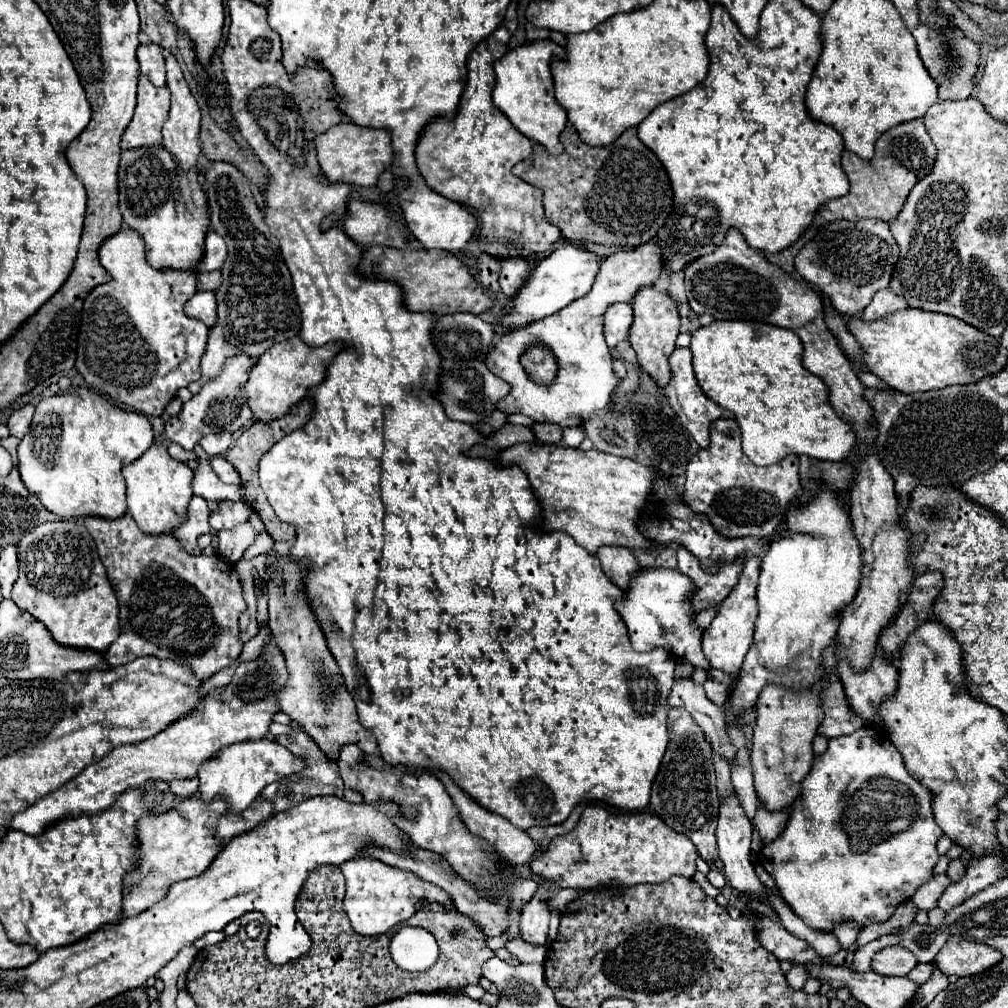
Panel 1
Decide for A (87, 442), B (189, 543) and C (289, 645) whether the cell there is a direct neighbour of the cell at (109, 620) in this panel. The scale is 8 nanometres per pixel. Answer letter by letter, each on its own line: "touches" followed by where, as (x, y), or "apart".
A: touches (69, 518)
B: apart
C: apart

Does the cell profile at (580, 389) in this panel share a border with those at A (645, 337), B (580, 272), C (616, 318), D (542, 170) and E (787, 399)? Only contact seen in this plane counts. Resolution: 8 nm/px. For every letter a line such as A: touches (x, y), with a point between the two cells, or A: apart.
A: touches (639, 289)
B: touches (565, 305)
C: touches (602, 322)
D: touches (642, 244)
E: apart

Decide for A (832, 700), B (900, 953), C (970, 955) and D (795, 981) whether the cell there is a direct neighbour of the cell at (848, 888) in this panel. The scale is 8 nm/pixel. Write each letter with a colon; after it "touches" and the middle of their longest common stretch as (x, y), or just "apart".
A: touches (849, 733)
B: apart
C: apart
D: apart

